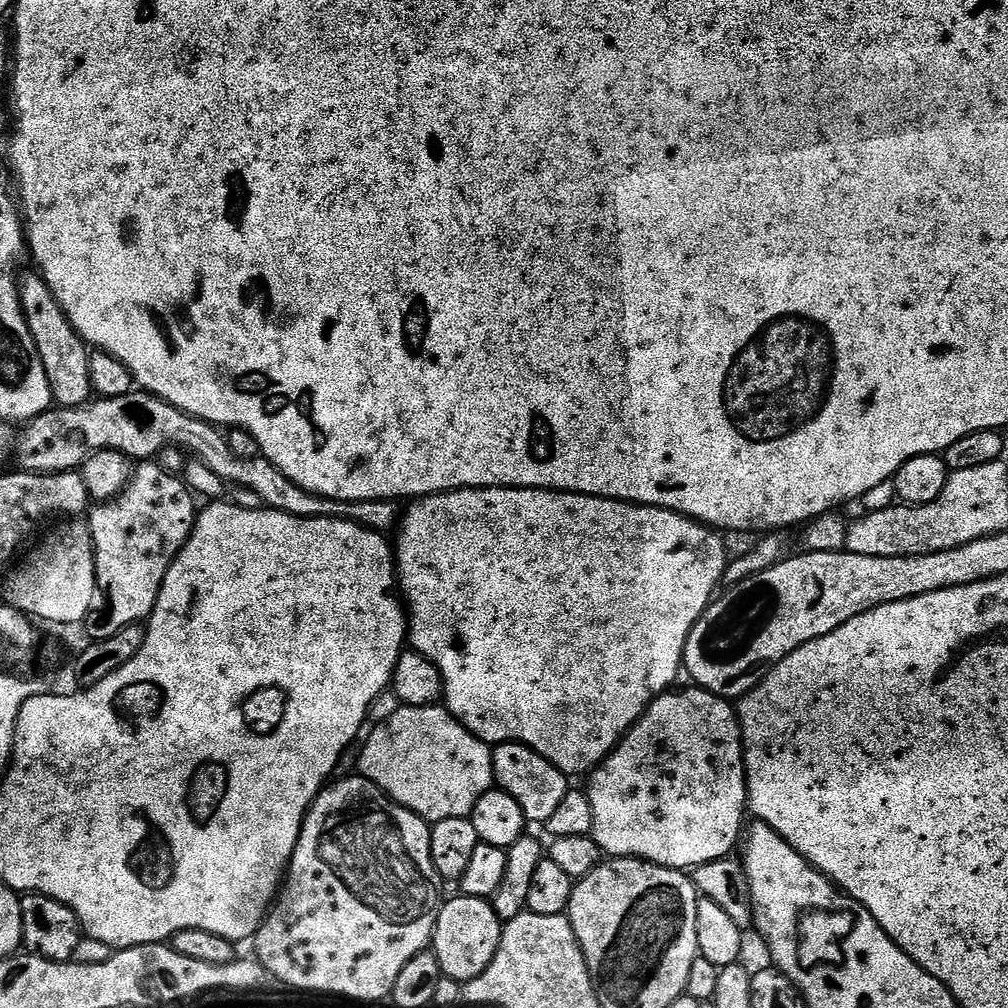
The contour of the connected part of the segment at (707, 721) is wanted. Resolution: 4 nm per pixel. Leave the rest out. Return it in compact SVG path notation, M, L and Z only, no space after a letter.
M688 686L685 692L669 690L660 693L629 730L614 751L601 764L596 765L587 777L586 793L593 810L593 826L591 837L600 847L601 853L608 858L635 858L647 860L649 864L657 864L663 868L691 870L699 864L722 860L733 855L732 847L737 847L745 827L746 809L748 807L748 779L744 777L744 739L740 737L740 717L737 709L723 696L710 694L704 688Z

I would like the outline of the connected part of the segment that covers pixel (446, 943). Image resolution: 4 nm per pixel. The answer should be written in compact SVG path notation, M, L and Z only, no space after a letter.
M456 894L453 900L445 899L440 905L430 951L438 958L441 973L463 986L481 976L494 962L503 933L502 922L489 901Z

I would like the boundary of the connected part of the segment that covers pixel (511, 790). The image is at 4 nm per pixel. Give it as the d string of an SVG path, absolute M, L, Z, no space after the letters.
M509 742L492 748L492 774L499 791L510 794L522 806L525 821L544 826L554 810L562 804L570 789L569 777L555 768L546 757L525 744Z

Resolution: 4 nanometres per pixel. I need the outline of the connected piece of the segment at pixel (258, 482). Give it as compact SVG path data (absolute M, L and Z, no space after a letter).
M133 390L122 398L93 399L91 402L82 404L78 408L53 407L51 410L43 412L33 420L27 421L28 428L23 433L19 433L14 445L14 464L21 472L70 472L79 469L89 460L95 452L105 452L114 450L126 454L133 462L151 461L159 457L163 448L182 448L189 457L201 460L218 476L224 480L228 486L236 488L249 488L258 498L262 498L265 508L273 508L276 512L290 514L298 518L318 518L319 516L335 516L338 520L349 520L355 524L360 524L363 528L369 528L375 532L391 533L399 525L402 519L402 508L394 500L359 500L350 502L349 500L331 500L325 496L315 496L312 492L302 490L298 482L290 482L278 466L274 466L265 456L255 456L254 458L238 458L234 450L230 450L227 435L217 425L208 424L202 418L194 418L174 406L170 406L162 398L152 396L143 390Z

